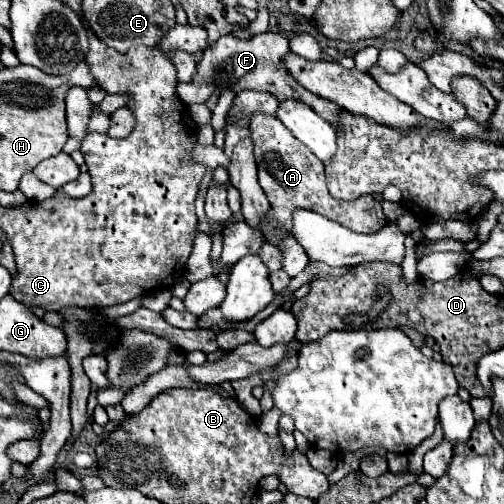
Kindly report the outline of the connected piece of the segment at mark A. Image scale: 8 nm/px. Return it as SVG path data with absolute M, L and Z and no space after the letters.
M253 114L253 120L249 126L251 126L253 144L255 144L259 184L271 204L271 212L273 212L271 222L273 222L273 226L277 226L277 230L263 232L267 242L273 244L273 242L277 242L277 238L285 238L285 234L291 236L293 220L289 218L289 214L297 208L313 210L317 214L323 214L329 220L343 224L345 228L349 228L353 232L363 232L363 234L377 232L387 224L381 204L375 202L371 194L365 194L353 202L343 202L343 200L333 198L327 190L323 162L309 148L305 148L275 116Z

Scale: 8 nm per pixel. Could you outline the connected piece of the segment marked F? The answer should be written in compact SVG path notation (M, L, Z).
M273 32L257 34L249 40L241 40L235 36L223 36L203 52L201 62L197 62L197 74L193 74L193 80L177 84L177 96L181 98L183 104L191 106L191 104L207 104L207 100L215 94L217 88L219 90L229 88L235 94L239 94L241 90L269 92L277 100L299 100L311 106L313 110L317 110L317 114L325 118L329 124L335 124L341 108L325 98L311 94L309 90L305 90L291 78L291 74L283 68L283 58L287 52L289 52L287 36L279 32L277 34Z

